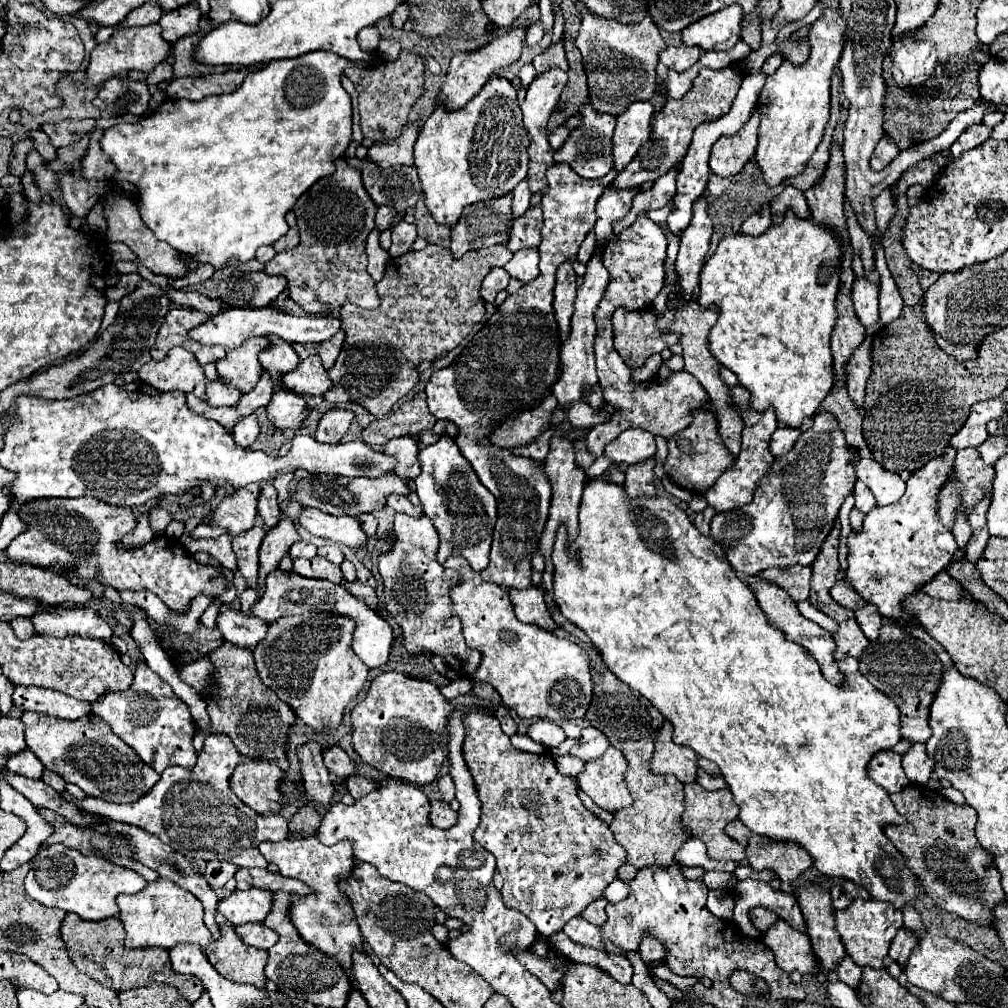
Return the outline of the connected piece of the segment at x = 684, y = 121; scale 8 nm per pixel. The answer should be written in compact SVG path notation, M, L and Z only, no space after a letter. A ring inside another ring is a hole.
M740 62L730 64L728 68L722 68L722 70L702 68L698 72L692 88L684 94L684 98L680 98L680 100L668 98L666 100L664 108L652 120L652 134L650 134L648 142L638 150L636 158L632 160L634 168L632 166L624 168L624 172L620 172L620 176L614 180L612 188L626 190L626 188L642 186L644 182L654 182L660 176L664 176L668 170L672 170L676 164L680 164L684 154L688 152L690 142L692 142L694 128L700 126L702 122L712 122L730 110L744 74L746 74L746 70L742 68Z

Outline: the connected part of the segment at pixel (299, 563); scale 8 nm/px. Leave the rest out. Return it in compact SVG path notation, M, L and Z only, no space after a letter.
M316 556L312 560L306 560L306 558L296 558L294 560L294 572L304 576L304 578L322 578L322 580L328 580L328 582L334 582L334 584L340 584L342 582L342 572L340 572L340 566Z

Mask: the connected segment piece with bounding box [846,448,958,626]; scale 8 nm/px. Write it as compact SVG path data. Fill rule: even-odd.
M946 448L942 456L930 460L924 468L918 468L908 478L906 494L898 502L872 508L864 516L862 528L858 532L852 530L852 534L848 536L846 580L856 592L860 592L866 602L878 606L878 600L890 600L890 618L902 618L910 622L910 626L916 622L902 612L904 596L920 590L922 584L942 572L958 550L952 532L938 520L938 496L954 464L954 456L956 450Z

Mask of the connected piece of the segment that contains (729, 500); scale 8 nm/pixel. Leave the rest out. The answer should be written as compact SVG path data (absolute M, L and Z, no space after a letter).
M732 386L730 388L730 404L738 410L740 418L744 420L744 430L742 430L742 450L740 454L736 456L734 464L702 494L708 504L716 510L716 512L724 512L724 510L732 510L732 508L740 508L744 504L748 504L752 500L752 494L754 494L754 488L756 484L760 482L760 478L764 474L768 474L768 468L770 464L774 462L774 456L770 454L768 450L768 444L770 444L770 436L774 434L774 430L778 428L778 422L776 422L776 416L772 410L766 410L766 412L754 412L750 406L748 406L748 398L750 398L750 392L746 392L746 388L740 388L738 386Z

